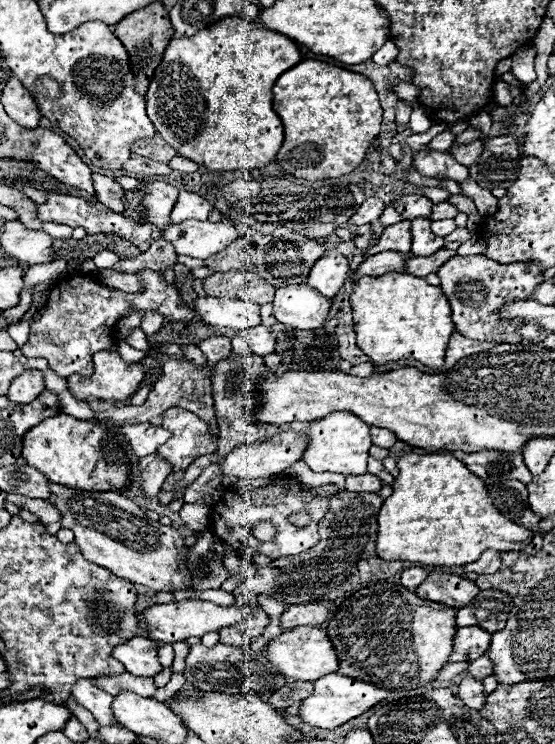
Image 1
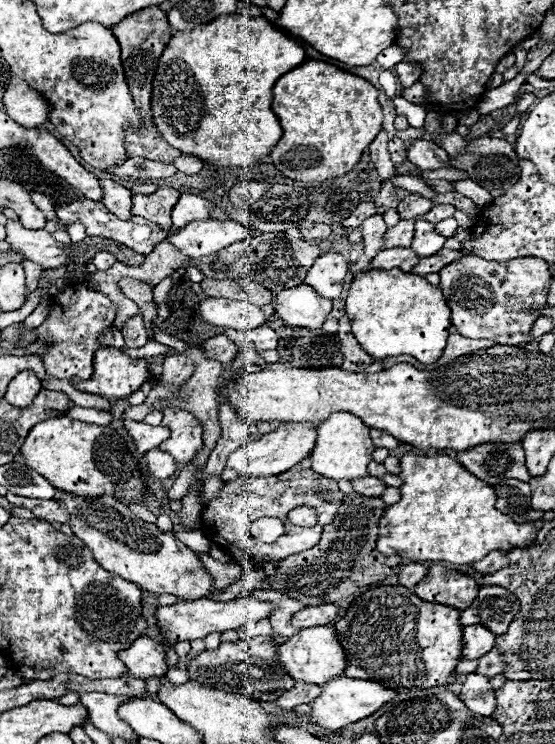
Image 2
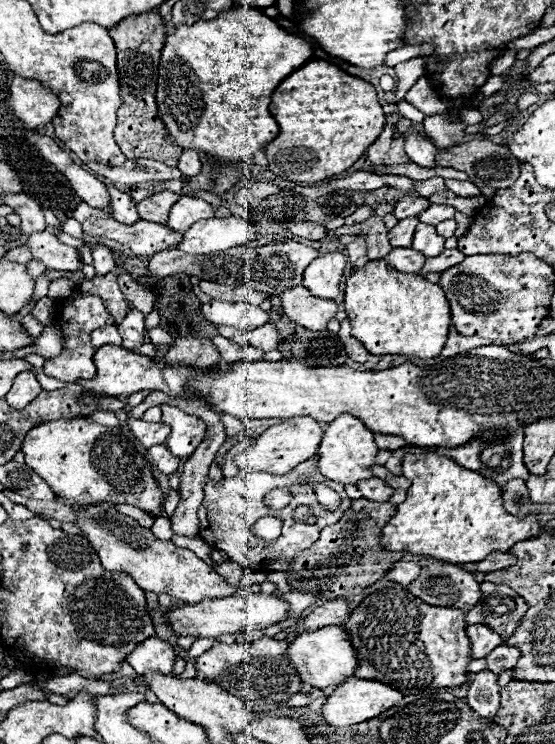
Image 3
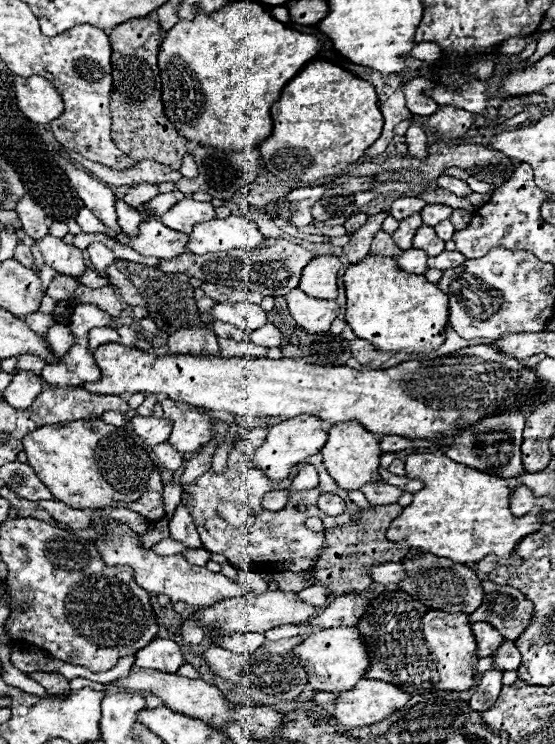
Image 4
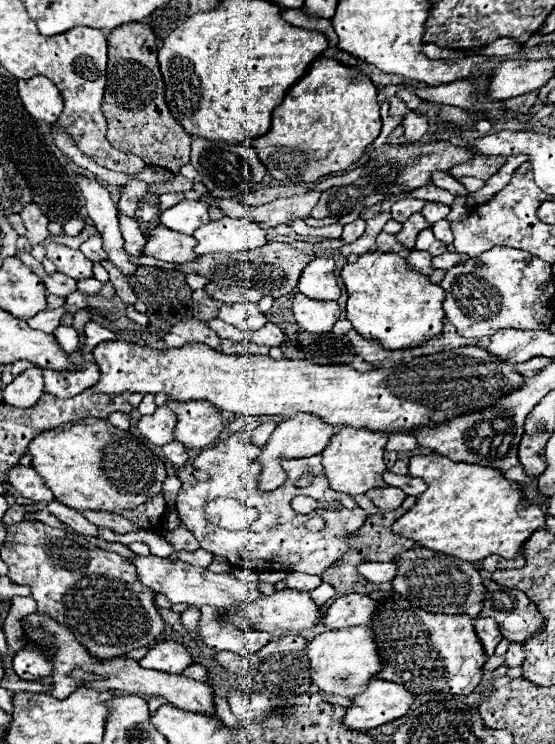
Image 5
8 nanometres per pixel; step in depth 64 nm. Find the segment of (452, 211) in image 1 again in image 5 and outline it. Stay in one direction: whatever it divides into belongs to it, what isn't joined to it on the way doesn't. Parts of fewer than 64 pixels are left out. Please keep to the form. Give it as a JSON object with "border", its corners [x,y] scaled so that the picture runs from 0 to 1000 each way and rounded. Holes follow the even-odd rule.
{"border":[[[768,272],[764,274],[764,282],[757,285],[775,301],[789,298],[789,296],[800,296],[807,288],[811,288],[811,277],[800,277],[793,272]]]}

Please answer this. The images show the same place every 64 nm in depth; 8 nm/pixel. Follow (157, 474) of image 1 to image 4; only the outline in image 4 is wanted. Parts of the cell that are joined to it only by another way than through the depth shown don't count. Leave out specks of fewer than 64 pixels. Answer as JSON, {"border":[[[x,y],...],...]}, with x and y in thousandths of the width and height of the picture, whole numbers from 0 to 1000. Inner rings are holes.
{"border":[[[288,597],[288,599],[277,599],[277,610],[285,613],[285,621],[292,629],[303,629],[303,632],[321,632],[328,624],[332,624],[332,610],[321,608],[310,597]]]}

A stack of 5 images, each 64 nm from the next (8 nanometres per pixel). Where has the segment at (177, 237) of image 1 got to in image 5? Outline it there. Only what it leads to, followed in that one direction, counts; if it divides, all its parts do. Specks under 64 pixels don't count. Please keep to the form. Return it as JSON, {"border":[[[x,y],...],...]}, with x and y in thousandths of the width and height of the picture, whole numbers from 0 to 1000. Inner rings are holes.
{"border":[[[400,293],[360,304],[350,315],[357,323],[353,341],[393,341],[393,339],[440,339],[476,331],[479,309],[447,293]]]}

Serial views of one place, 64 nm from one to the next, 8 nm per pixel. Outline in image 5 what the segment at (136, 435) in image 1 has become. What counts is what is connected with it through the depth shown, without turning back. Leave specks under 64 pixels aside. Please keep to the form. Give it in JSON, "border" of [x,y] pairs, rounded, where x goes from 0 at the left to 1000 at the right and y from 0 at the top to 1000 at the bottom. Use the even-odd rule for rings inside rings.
{"border":[[[299,543],[285,546],[277,556],[256,559],[249,565],[252,583],[281,599],[295,599],[314,591],[314,573],[317,573],[317,556],[310,556],[310,551]]]}

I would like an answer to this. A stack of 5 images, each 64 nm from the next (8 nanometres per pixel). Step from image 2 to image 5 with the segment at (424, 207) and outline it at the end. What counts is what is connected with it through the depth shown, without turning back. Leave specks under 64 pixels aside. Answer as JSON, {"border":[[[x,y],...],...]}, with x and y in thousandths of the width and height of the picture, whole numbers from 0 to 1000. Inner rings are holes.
{"border":[[[728,266],[728,269],[717,269],[717,272],[706,274],[706,282],[703,282],[706,296],[728,301],[742,288],[757,285],[764,274],[768,274],[768,272],[757,272],[757,269],[750,269],[750,266]]]}

